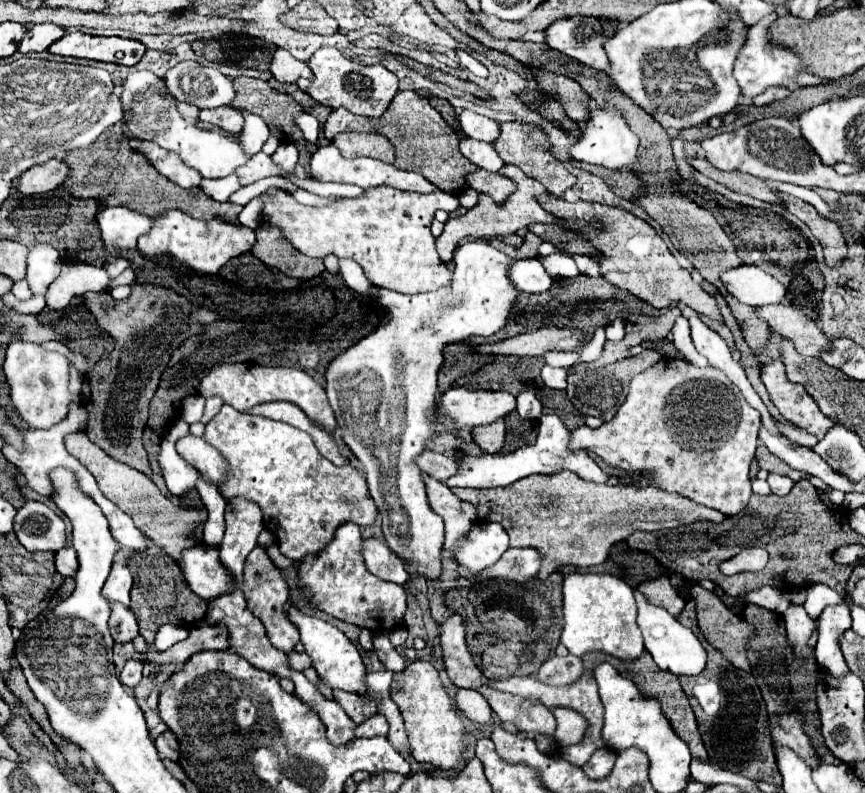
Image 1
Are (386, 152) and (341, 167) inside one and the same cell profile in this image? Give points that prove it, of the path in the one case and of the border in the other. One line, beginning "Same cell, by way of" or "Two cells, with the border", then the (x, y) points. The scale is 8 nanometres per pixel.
Two cells, with the border (332, 144), (340, 150), (344, 158), (370, 157), (390, 164), (396, 163)

